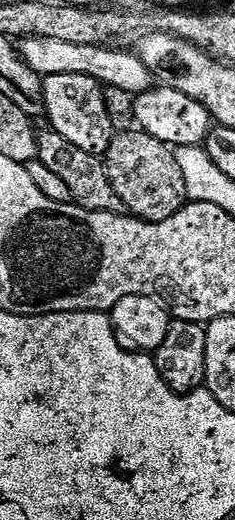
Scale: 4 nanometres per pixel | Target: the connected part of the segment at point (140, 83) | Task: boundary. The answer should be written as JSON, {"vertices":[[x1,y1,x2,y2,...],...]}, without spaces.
{"vertices":[[29,37,22,42,21,56,24,65,43,77,53,75,89,75,104,87,121,87,121,91,138,95,152,88,153,77,135,51,123,47,94,45,77,47,77,43,64,43,58,39]]}

